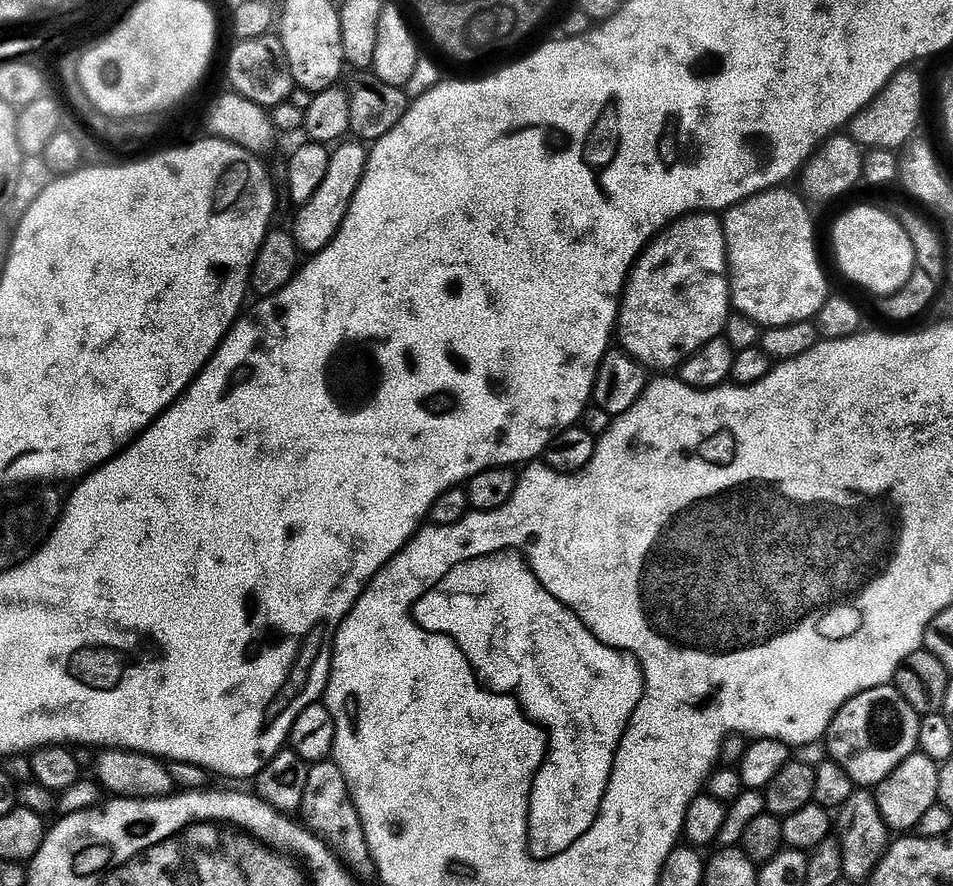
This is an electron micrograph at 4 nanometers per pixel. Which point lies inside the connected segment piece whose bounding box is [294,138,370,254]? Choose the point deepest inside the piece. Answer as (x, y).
(319, 221)

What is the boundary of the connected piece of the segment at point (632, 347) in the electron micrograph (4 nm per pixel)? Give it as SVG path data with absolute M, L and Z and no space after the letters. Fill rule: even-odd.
M697 214L687 217L667 229L667 232L645 251L633 269L632 275L626 285L626 293L622 298L622 317L618 325L619 333L624 334L623 351L646 366L657 364L660 368L679 369L680 365L683 364L689 356L697 352L706 342L721 339L721 337L725 335L729 319L733 315L733 312L734 305L732 303L732 286L730 283L728 243L726 242L726 234L724 233L724 225L721 217L716 214Z

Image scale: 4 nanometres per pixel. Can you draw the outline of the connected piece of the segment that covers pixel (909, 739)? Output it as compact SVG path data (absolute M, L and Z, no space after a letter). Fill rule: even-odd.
M894 686L866 690L849 700L828 730L826 745L831 759L850 774L853 785L875 786L889 776L906 758L917 755L920 746L919 712L902 698Z

